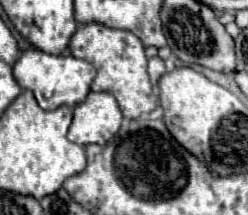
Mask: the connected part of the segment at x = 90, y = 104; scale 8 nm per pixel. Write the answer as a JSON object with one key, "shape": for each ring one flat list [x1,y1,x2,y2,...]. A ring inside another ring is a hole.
{"shape":[[90,92,82,104,74,108,74,120,68,140,80,146,106,144,112,140,122,124,122,112,112,94]]}

